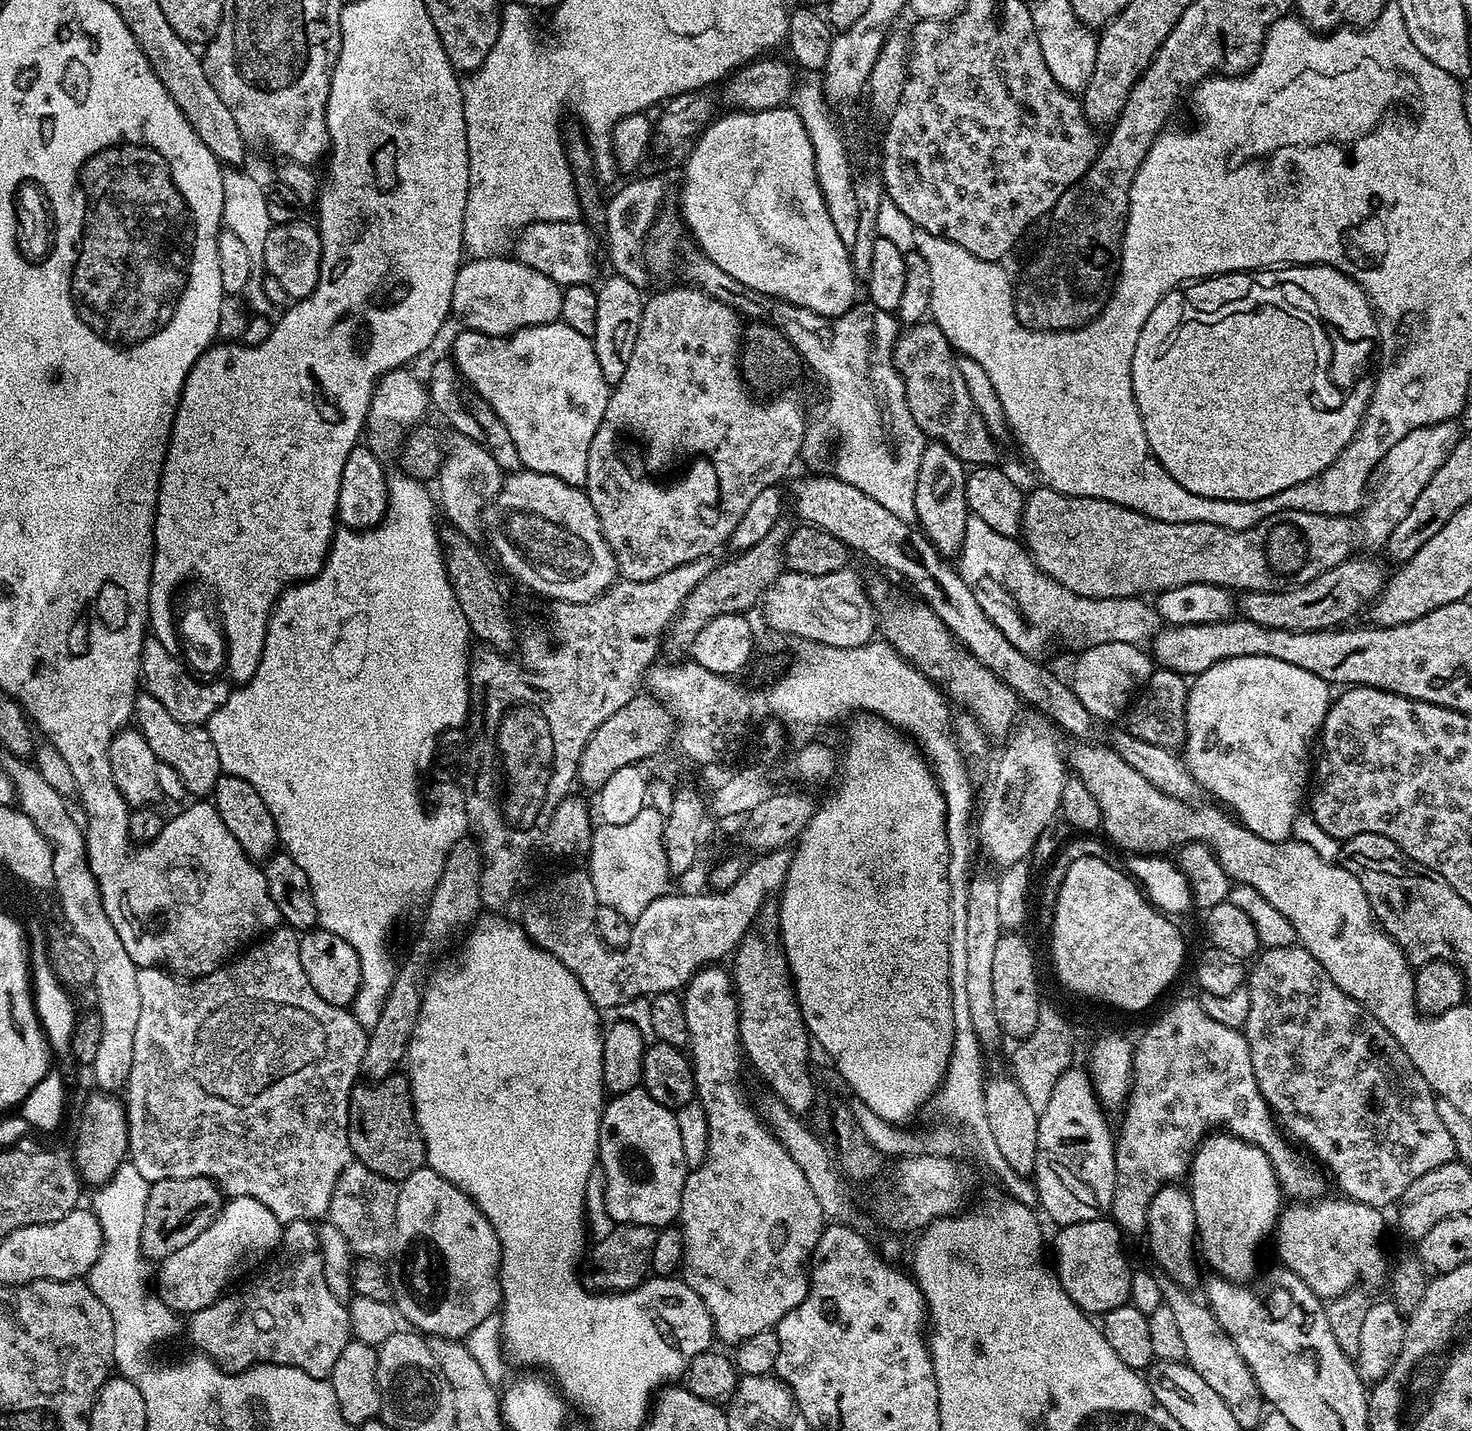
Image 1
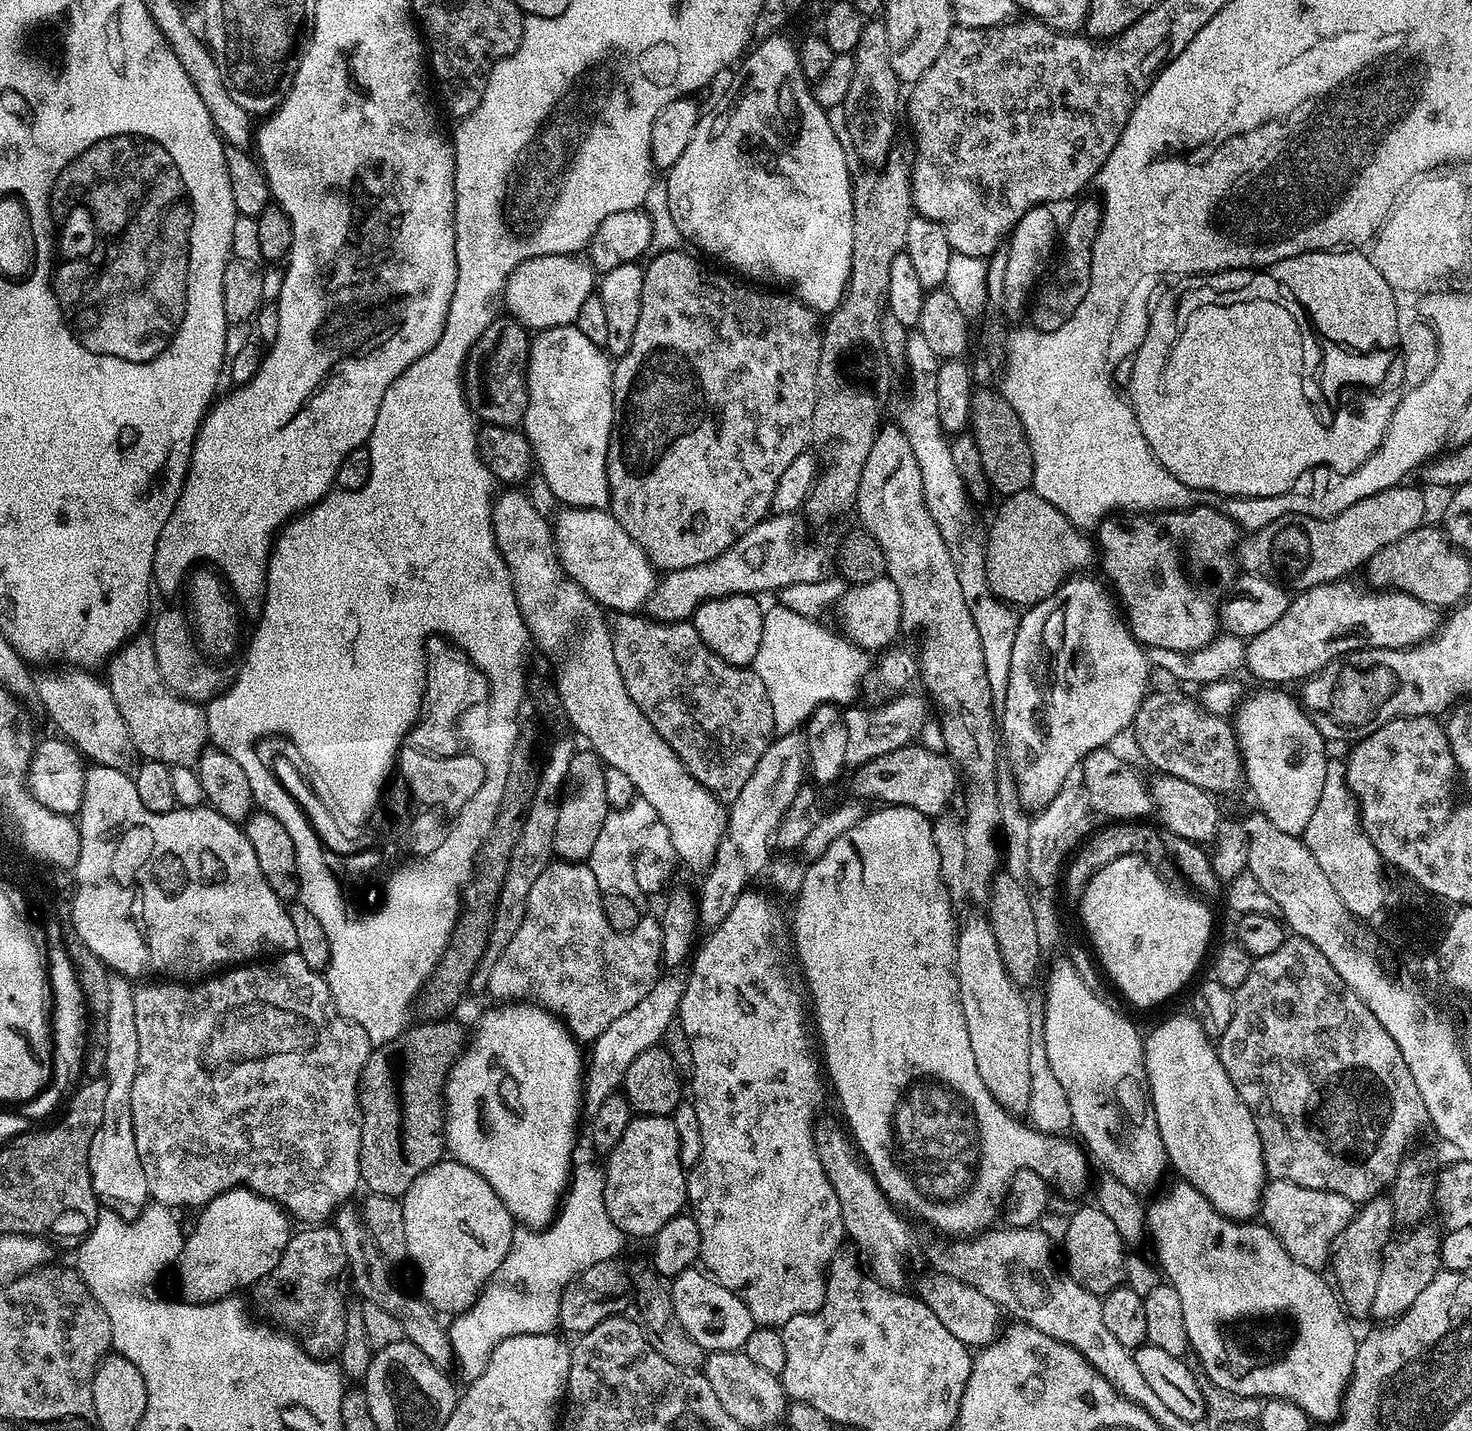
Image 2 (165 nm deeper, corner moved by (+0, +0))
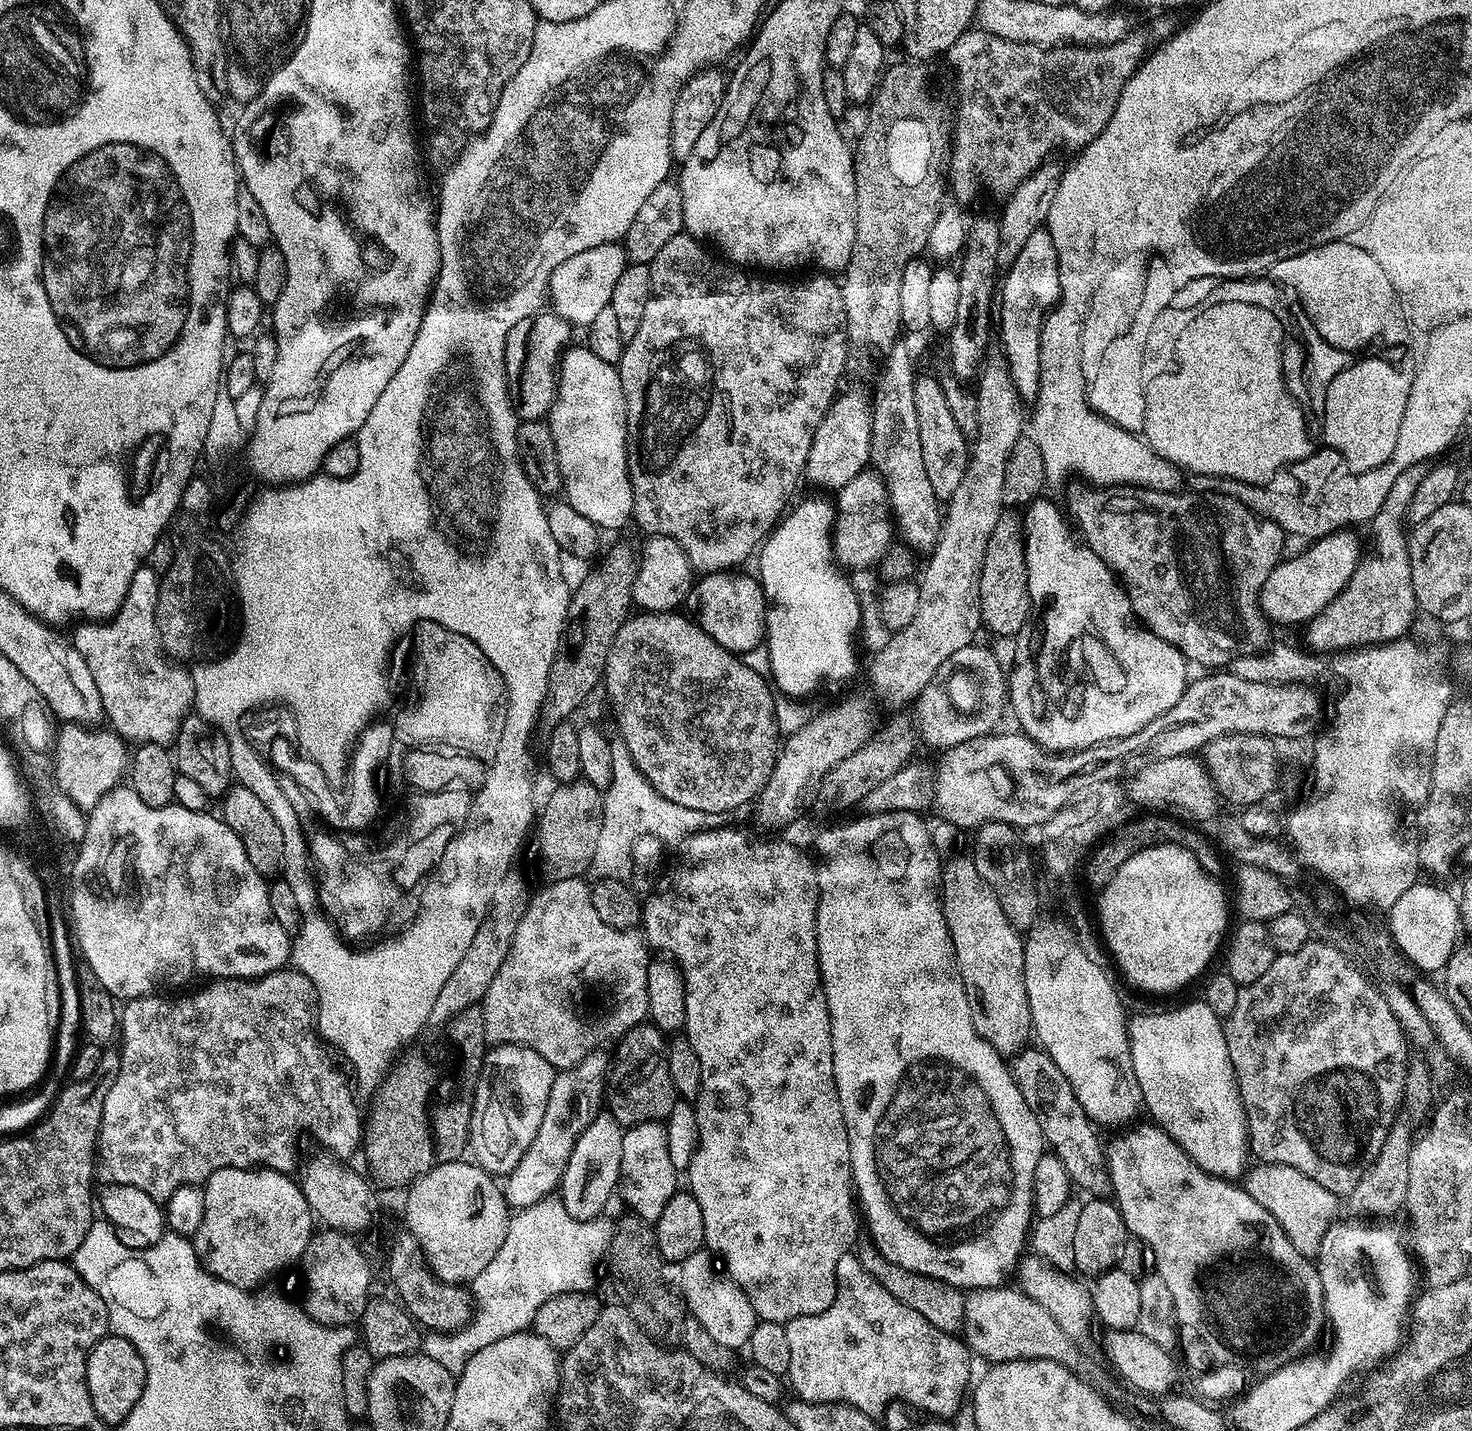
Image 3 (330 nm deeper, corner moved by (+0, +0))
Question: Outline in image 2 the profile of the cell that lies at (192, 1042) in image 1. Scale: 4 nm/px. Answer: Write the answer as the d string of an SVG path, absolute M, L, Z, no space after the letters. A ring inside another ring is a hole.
M286 952L269 960L272 960L269 964L252 962L247 966L232 966L191 986L184 982L144 982L141 988L139 985L134 991L138 1074L134 1074L134 1090L130 1090L130 1114L134 1114L134 1146L138 1146L142 1174L146 1174L148 1194L155 1203L166 1204L173 1210L196 1210L226 1190L248 1188L267 1200L273 1200L297 1221L324 1222L337 1208L351 1201L348 1199L356 1187L361 1187L358 1093L364 1063L368 1061L374 1045L360 1024L355 1024L336 1011L327 979L317 969L306 966L299 952Z

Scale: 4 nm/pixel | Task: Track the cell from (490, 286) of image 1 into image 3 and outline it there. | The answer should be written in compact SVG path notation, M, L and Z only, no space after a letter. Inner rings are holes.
M620 242L582 250L582 254L574 254L566 262L562 262L549 284L550 304L556 315L573 326L586 326L594 322L594 317L611 305L614 286L618 278L622 278L622 270L629 263L625 245Z

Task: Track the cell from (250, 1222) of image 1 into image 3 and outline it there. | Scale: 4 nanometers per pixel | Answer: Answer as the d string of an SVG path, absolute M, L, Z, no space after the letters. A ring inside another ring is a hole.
M259 1166L223 1168L214 1170L214 1174L210 1174L202 1187L204 1213L202 1226L198 1226L194 1243L200 1265L210 1274L222 1278L222 1282L230 1282L230 1286L256 1290L263 1285L260 1284L263 1280L270 1279L275 1272L282 1271L295 1260L297 1263L303 1257L314 1235L314 1217L299 1183L289 1173L275 1172Z

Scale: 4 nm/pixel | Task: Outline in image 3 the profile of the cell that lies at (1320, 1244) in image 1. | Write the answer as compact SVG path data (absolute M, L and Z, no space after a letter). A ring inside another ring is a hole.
M1257 1163L1256 1168L1249 1167L1242 1177L1242 1187L1282 1226L1286 1238L1290 1238L1294 1250L1309 1258L1315 1257L1322 1246L1322 1238L1326 1238L1326 1230L1337 1219L1336 1211L1342 1208L1341 1197L1335 1196L1326 1186L1318 1186L1314 1178L1306 1178L1302 1170L1294 1170L1294 1166L1281 1164Z

